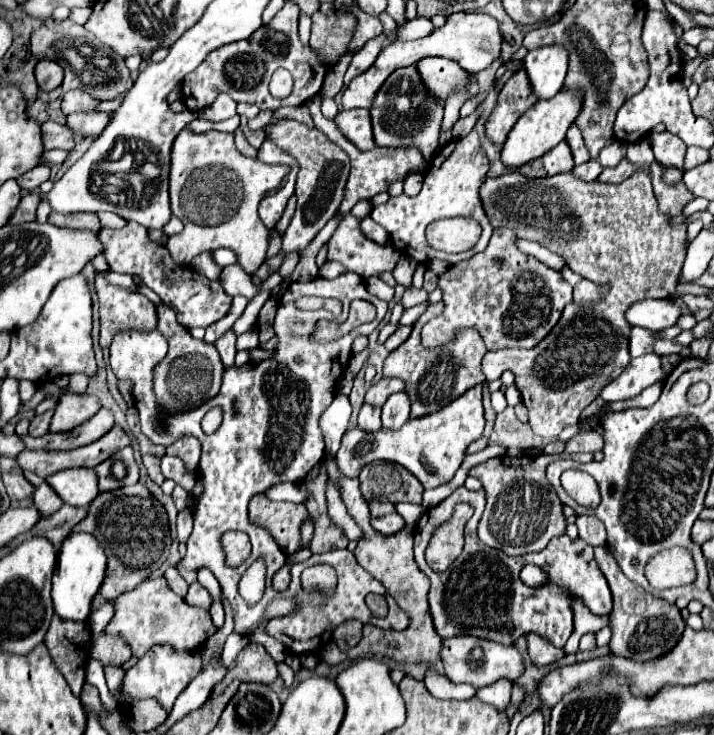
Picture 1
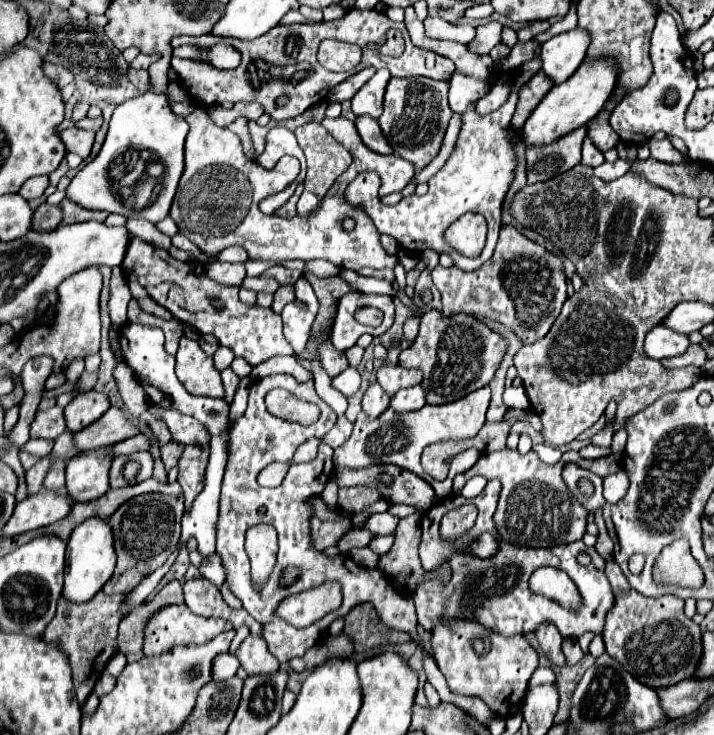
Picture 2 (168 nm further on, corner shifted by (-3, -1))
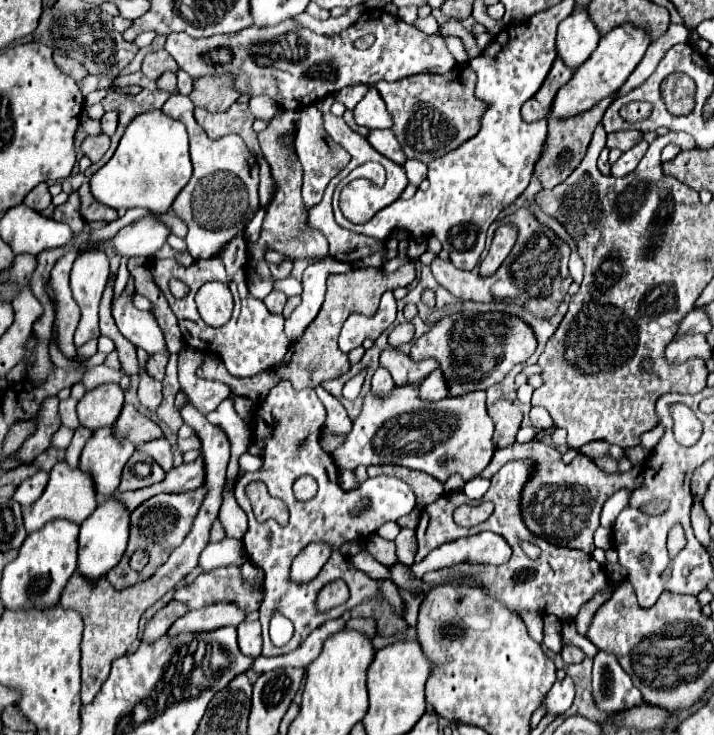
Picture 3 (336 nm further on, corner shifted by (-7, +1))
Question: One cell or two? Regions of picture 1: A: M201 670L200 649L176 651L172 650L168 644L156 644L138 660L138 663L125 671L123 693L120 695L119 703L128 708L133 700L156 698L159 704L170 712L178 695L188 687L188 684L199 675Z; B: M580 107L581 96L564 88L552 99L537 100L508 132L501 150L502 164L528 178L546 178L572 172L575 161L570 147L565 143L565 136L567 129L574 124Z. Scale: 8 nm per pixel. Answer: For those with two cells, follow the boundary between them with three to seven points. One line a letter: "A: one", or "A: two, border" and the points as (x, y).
A: one
B: two, border (564, 140), (558, 142), (538, 158), (525, 162), (517, 170)

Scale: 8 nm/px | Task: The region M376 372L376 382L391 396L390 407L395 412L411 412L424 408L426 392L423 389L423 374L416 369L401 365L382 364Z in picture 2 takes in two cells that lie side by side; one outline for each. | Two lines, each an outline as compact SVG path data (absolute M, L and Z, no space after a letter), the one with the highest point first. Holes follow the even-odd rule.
M384 363L382 365L376 372L376 382L391 397L401 389L416 386L422 382L423 374L419 370L402 368L399 363L395 365Z
M421 383L399 390L390 401L390 407L395 412L411 412L424 408L425 405L426 392Z

